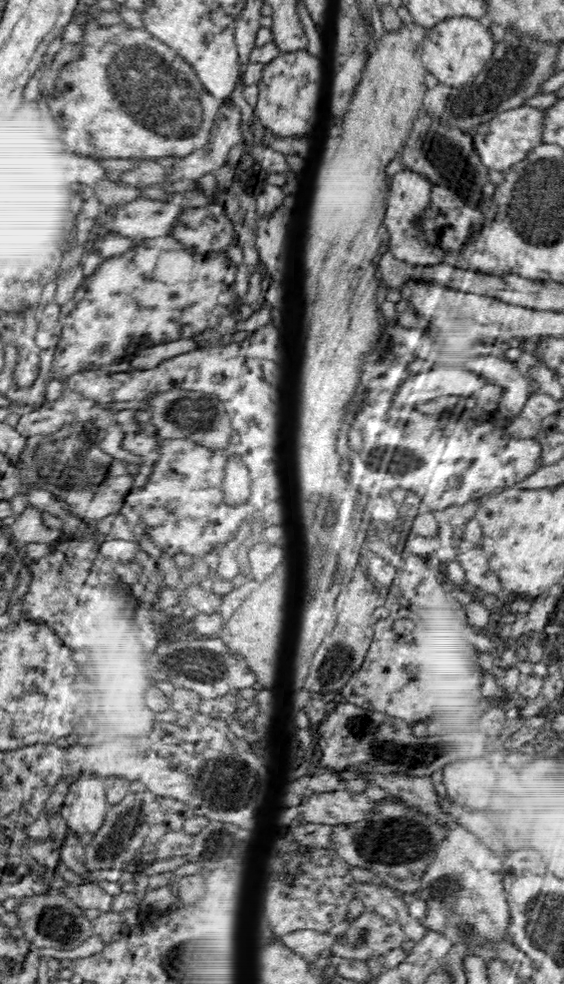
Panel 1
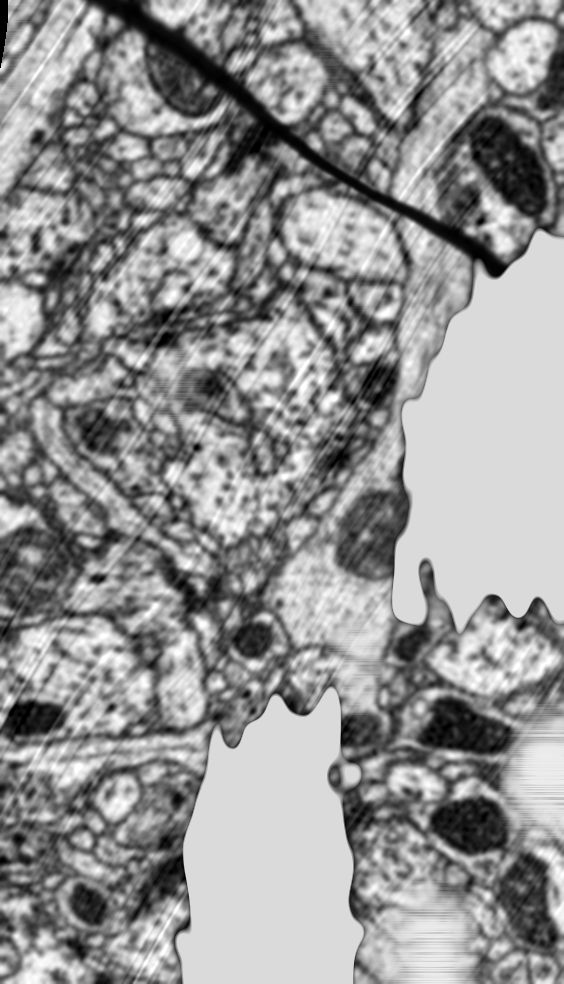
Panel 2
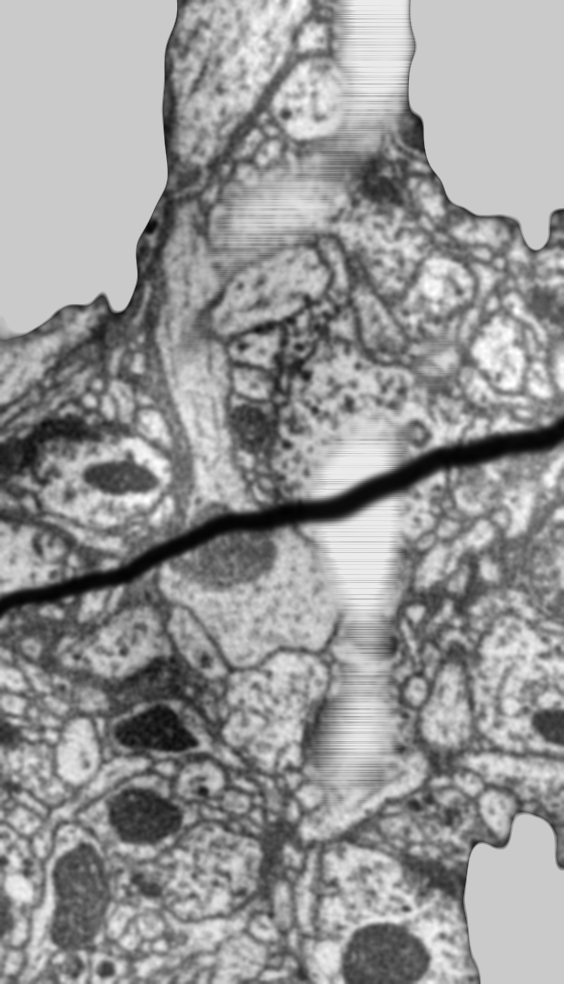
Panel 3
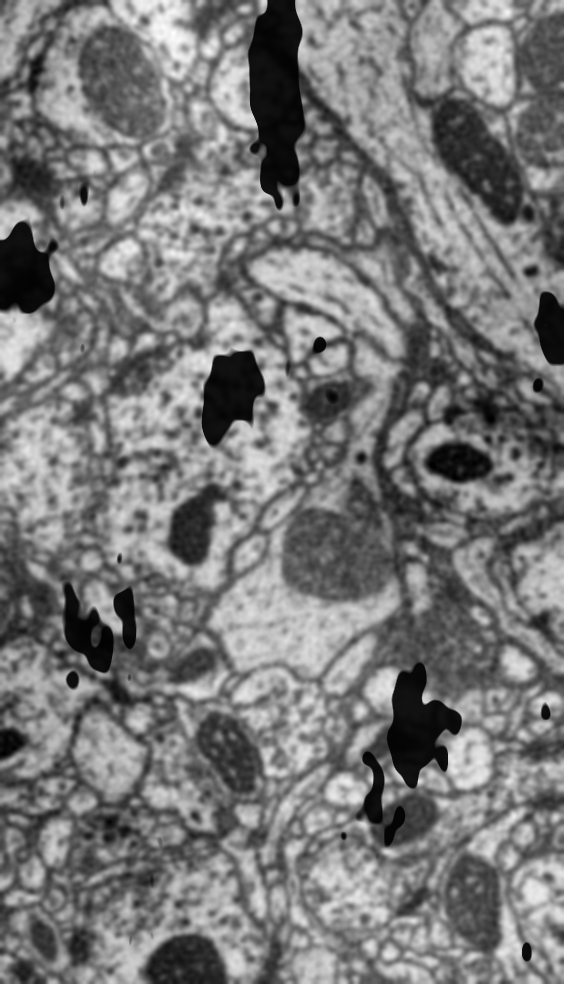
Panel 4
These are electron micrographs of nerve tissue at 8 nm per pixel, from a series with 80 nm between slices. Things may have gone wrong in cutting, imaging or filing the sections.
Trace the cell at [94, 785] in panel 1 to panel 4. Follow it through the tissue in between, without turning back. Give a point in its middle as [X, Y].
[53, 837]

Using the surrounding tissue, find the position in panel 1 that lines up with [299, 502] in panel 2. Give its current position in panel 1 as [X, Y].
[269, 529]

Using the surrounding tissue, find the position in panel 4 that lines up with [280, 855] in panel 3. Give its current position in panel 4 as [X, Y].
[280, 868]

